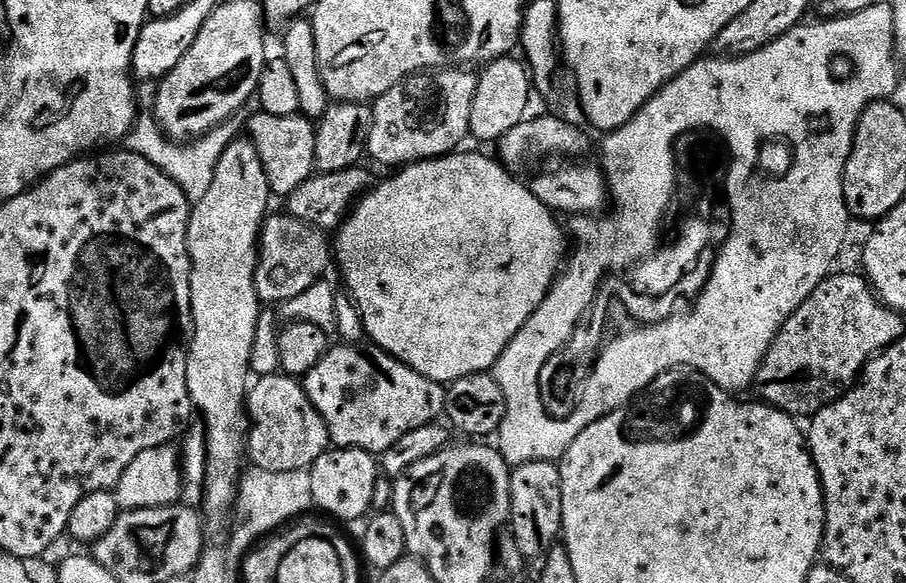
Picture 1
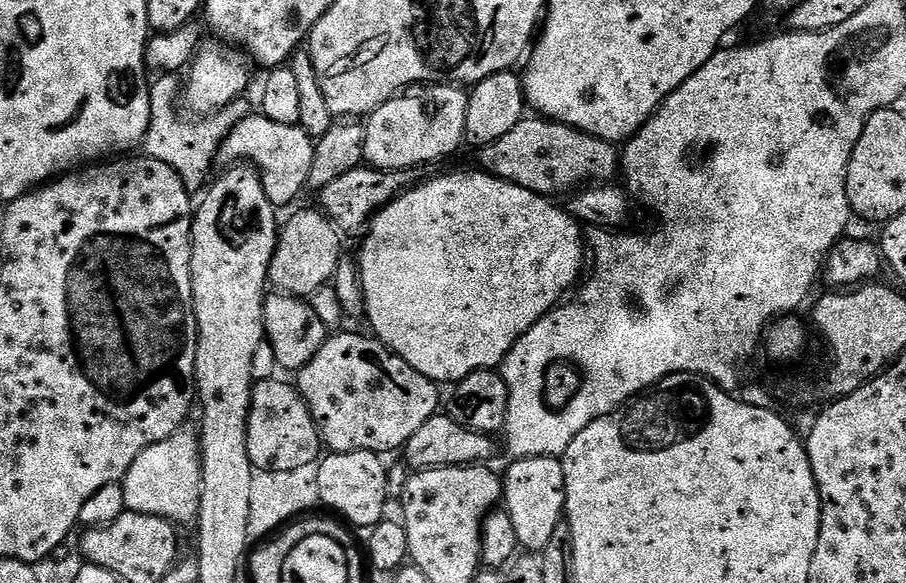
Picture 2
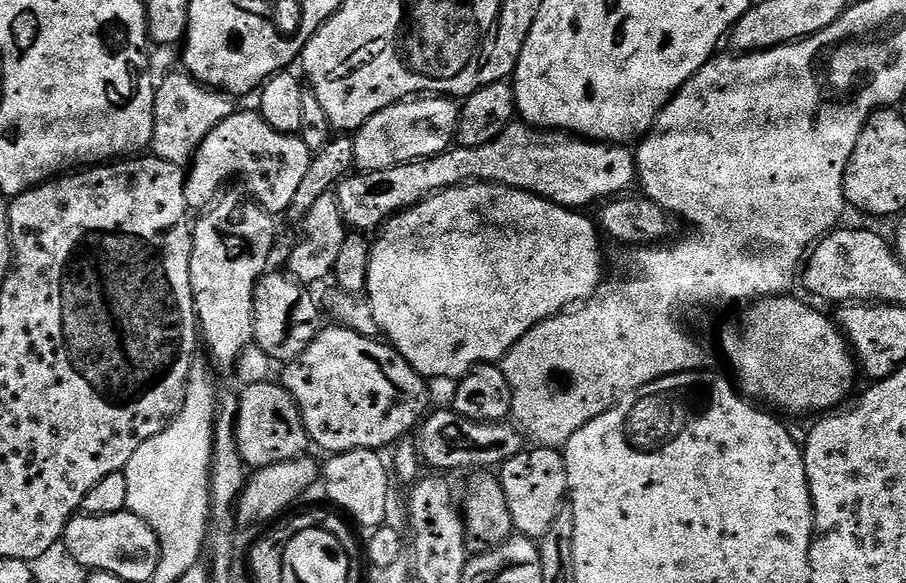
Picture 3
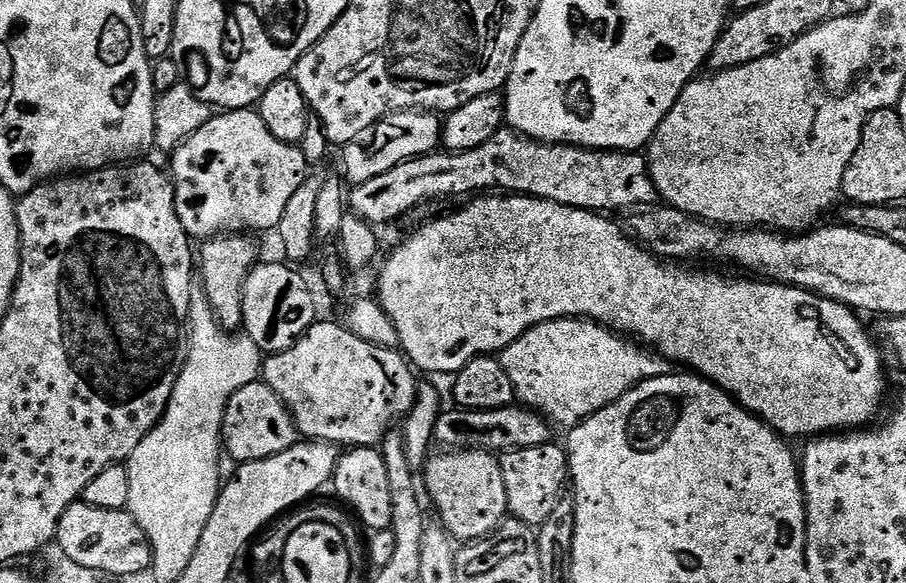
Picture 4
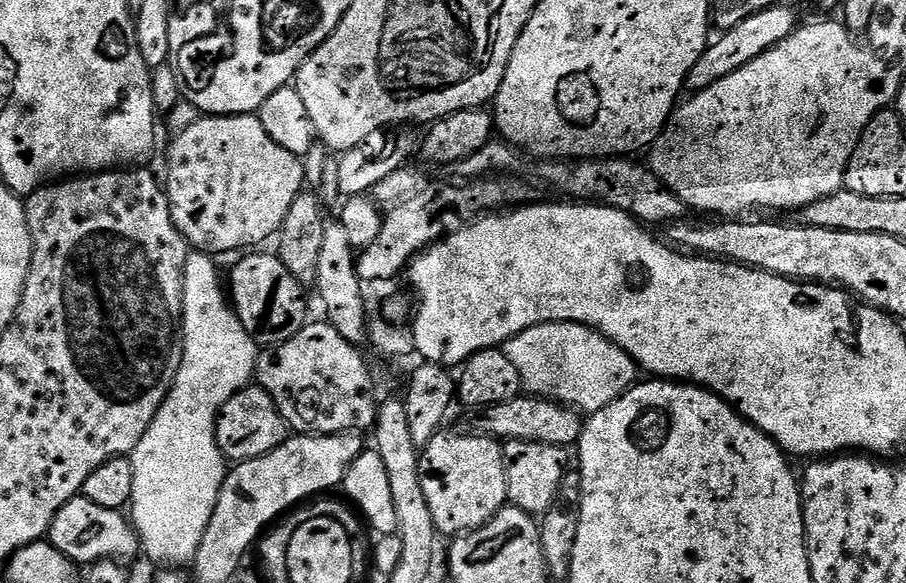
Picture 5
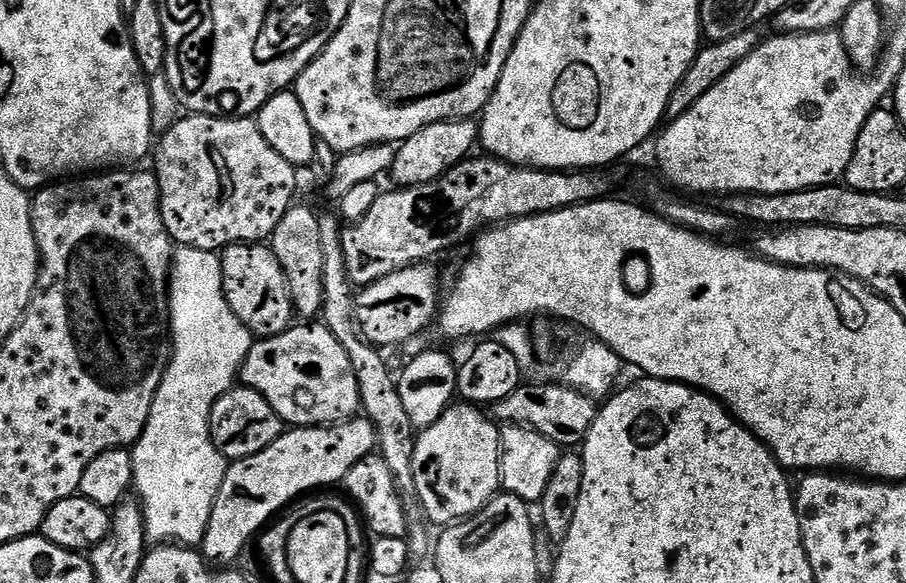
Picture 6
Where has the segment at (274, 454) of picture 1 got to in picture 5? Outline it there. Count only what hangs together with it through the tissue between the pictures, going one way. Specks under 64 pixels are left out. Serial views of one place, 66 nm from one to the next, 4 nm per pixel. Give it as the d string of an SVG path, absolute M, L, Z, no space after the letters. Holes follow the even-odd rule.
M259 386L243 388L236 392L220 407L216 419L216 441L222 450L225 461L239 462L264 456L270 450L282 446L289 439L288 422L282 418L278 406Z

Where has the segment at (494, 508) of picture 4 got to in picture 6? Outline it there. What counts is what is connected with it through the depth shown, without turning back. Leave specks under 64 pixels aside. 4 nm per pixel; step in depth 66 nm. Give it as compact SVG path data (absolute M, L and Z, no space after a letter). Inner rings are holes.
M456 402L448 407L443 414L438 418L438 422L434 422L434 426L423 429L415 437L415 444L413 446L413 474L414 483L417 487L416 500L418 504L424 507L424 512L433 520L434 523L440 524L439 526L447 526L449 524L455 524L457 522L467 521L468 517L478 514L485 508L491 500L498 495L501 491L500 486L500 428L498 427L497 421L489 418L487 415L484 416L479 407L474 404L467 402Z

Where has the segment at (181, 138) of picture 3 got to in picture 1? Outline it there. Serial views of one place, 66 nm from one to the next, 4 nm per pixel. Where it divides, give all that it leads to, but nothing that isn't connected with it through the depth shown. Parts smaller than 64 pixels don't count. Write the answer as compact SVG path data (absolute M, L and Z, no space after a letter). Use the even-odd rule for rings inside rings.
M249 107L240 108L226 122L208 131L206 135L189 142L169 140L155 119L140 114L137 115L132 131L125 137L124 144L129 151L141 154L148 162L153 162L154 166L163 170L174 182L178 182L189 203L193 204L200 201L210 190L210 185L214 182L214 174L217 173L219 159L225 153L226 147L239 139L243 128L245 131L251 121L251 113Z

